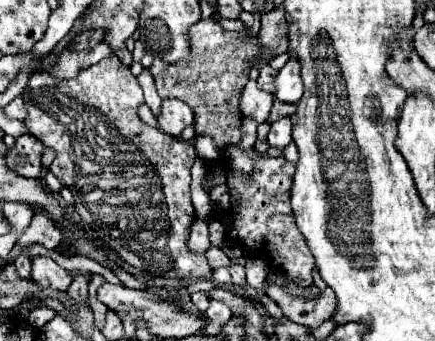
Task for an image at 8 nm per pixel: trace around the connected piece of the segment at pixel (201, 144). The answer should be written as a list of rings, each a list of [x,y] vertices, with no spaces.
[[[196,137],[196,151],[202,159],[208,159],[208,161],[216,161],[220,157],[220,151],[214,151],[214,141],[210,141],[206,137],[202,137],[202,139]]]

